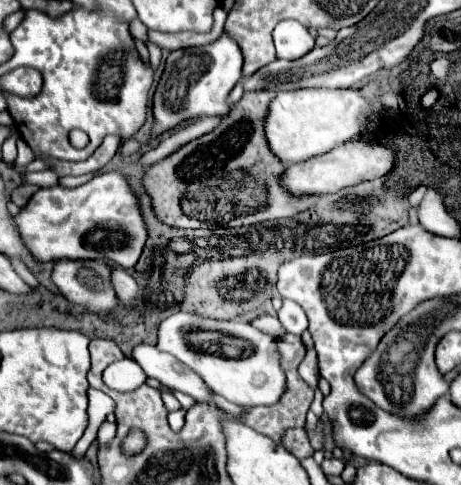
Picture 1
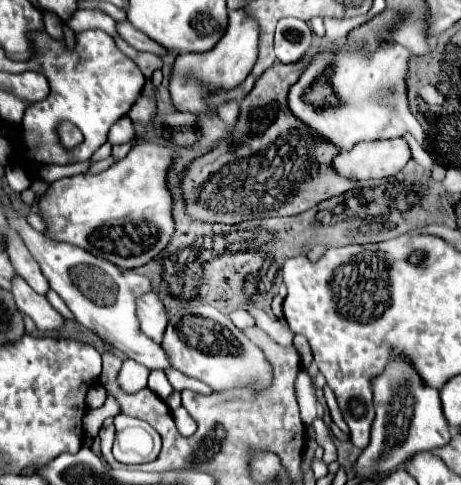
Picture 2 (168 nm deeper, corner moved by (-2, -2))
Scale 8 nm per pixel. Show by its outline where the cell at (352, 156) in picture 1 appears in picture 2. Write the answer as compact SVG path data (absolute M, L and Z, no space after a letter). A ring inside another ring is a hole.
M386 139L386 141L370 141L358 143L350 151L342 151L332 161L334 169L356 181L392 177L396 175L408 161L412 159L412 151L406 139Z

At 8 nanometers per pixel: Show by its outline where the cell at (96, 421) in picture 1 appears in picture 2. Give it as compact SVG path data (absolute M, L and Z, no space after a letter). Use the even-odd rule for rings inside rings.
M98 383L92 385L90 391L88 391L88 395L86 395L88 407L100 407L104 403L104 399L106 399L106 389L102 385L98 385Z

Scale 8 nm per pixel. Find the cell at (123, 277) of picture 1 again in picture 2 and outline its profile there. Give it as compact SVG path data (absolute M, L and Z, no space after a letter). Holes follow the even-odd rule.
M148 293L138 299L138 319L140 319L142 331L154 343L162 343L164 329L168 325L168 313L156 293Z

